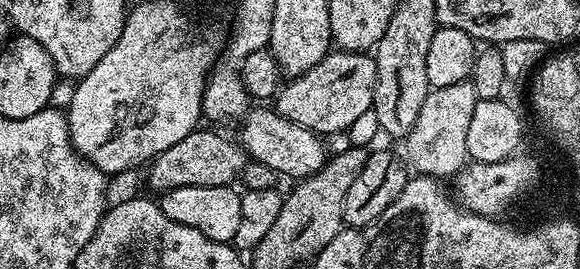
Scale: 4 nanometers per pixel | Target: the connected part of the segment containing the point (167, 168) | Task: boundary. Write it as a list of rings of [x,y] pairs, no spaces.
[[[197,128],[186,139],[174,143],[166,151],[156,156],[146,169],[146,185],[150,190],[157,189],[157,194],[169,193],[174,187],[222,187],[231,186],[232,180],[239,178],[250,162],[239,140],[231,141],[212,129]]]

